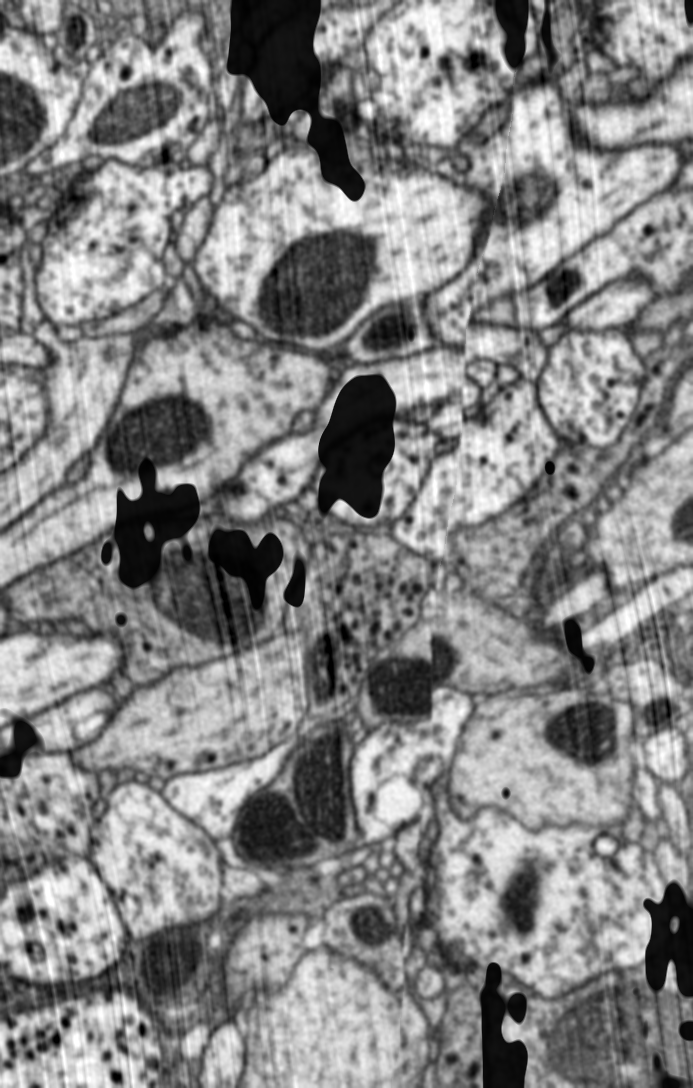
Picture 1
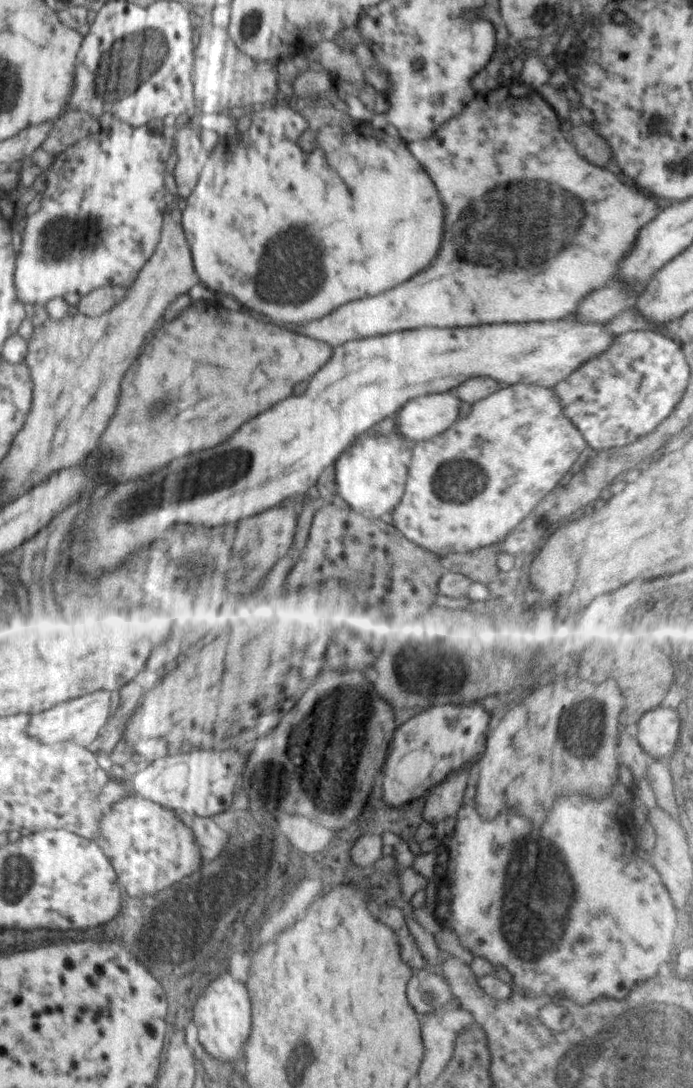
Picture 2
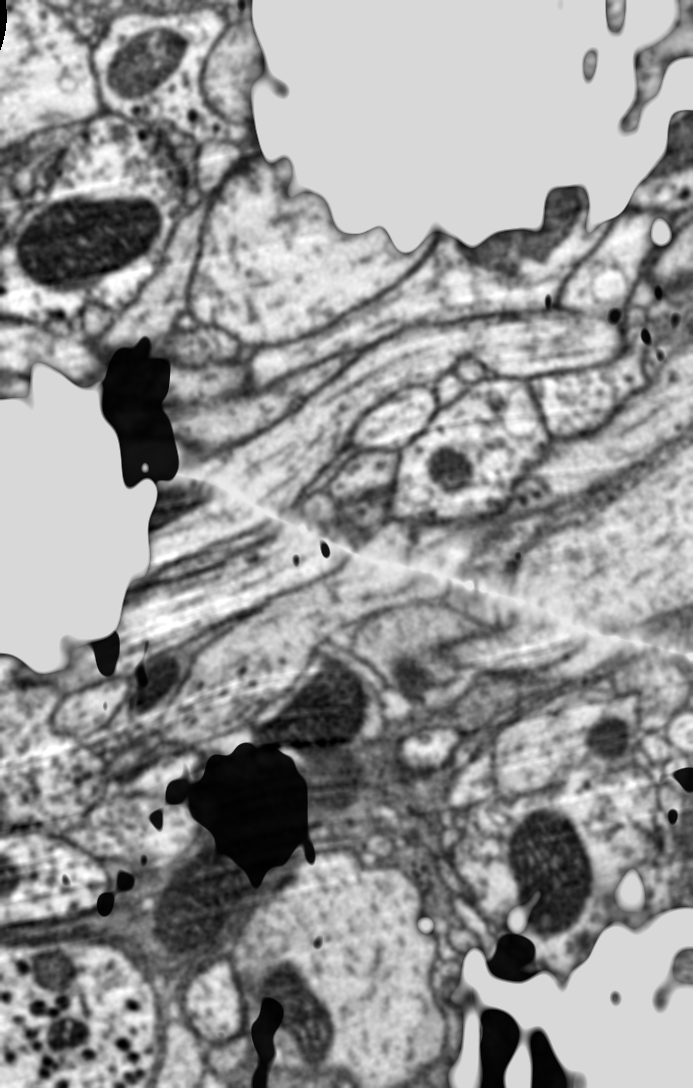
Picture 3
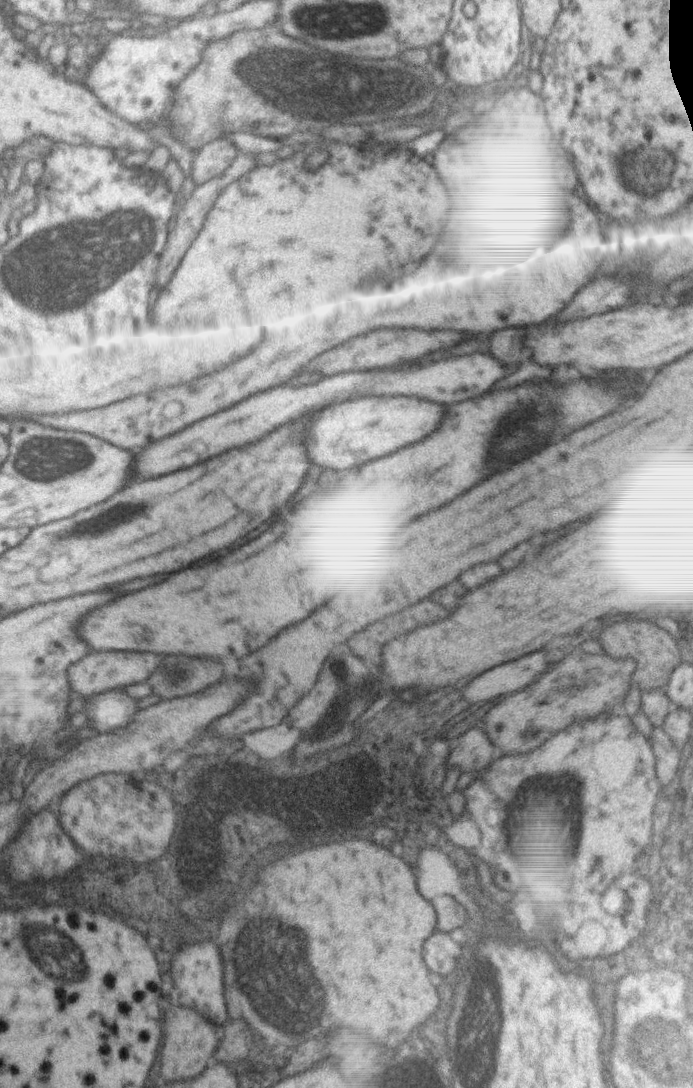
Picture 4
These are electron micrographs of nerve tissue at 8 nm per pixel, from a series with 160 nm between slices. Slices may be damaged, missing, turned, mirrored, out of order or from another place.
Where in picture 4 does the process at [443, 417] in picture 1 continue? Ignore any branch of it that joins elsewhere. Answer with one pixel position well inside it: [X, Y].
[345, 436]

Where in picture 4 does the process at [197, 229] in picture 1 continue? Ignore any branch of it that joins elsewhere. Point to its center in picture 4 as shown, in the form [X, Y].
[211, 160]

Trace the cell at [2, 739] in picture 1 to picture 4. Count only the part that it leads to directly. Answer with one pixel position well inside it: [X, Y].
[108, 671]

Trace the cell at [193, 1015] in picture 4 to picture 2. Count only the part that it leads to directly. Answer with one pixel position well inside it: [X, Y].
[177, 1080]

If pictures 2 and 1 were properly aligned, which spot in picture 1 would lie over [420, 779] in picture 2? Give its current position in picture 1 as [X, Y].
[395, 793]

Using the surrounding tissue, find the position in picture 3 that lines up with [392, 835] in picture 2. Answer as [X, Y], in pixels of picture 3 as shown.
[400, 839]

